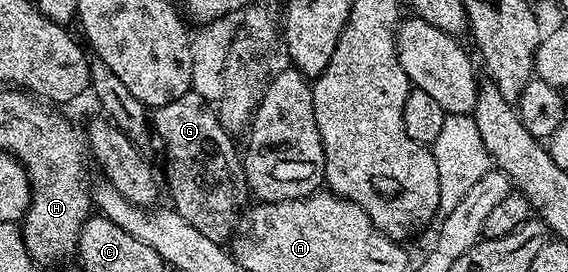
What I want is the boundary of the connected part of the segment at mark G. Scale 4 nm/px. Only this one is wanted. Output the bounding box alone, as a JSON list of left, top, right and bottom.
[150,90,250,242]

